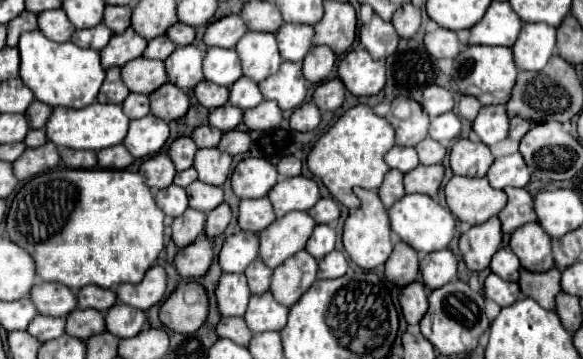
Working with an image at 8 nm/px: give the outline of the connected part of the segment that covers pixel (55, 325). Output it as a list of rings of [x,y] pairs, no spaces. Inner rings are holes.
[[[35,316],[35,320],[29,324],[27,332],[35,336],[39,342],[49,342],[65,334],[65,318],[53,318],[53,316]]]

